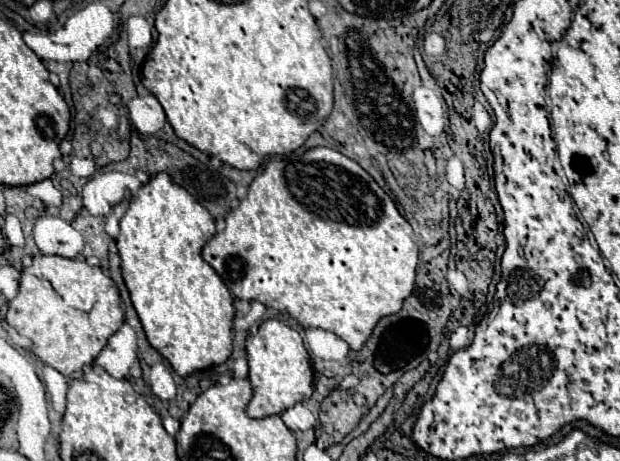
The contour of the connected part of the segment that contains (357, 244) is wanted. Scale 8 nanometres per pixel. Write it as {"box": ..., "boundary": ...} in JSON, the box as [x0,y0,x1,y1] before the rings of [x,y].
{"box":[202,147,418,351],"boundary":[[[314,147],[310,151],[306,151],[300,157],[290,157],[290,159],[270,159],[262,171],[254,177],[254,181],[248,187],[248,195],[240,201],[240,205],[236,209],[232,209],[226,215],[226,227],[222,233],[216,233],[202,249],[202,257],[204,261],[220,275],[220,279],[224,281],[224,285],[230,289],[230,293],[236,299],[244,299],[244,301],[258,301],[266,307],[272,307],[280,313],[288,313],[290,317],[298,319],[298,323],[304,329],[324,329],[324,331],[332,331],[334,335],[338,335],[342,341],[346,341],[350,345],[350,349],[360,351],[362,345],[368,341],[368,337],[372,335],[374,327],[378,325],[378,321],[382,317],[394,315],[402,309],[402,303],[406,301],[406,297],[414,291],[414,273],[416,273],[416,263],[418,263],[418,243],[416,243],[416,235],[410,227],[410,223],[398,213],[394,201],[390,199],[390,195],[386,195],[380,185],[352,159],[348,159],[346,155],[328,149],[328,147]]]}

